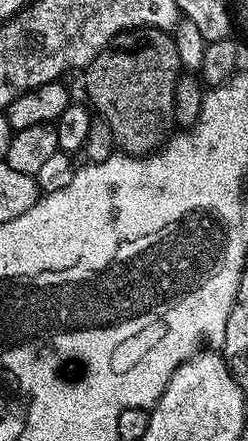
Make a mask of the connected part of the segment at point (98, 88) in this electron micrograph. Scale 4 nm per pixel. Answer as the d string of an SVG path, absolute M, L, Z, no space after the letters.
M151 28L119 34L82 74L91 109L110 124L117 147L133 156L161 149L173 133L174 92L181 76L175 37Z

